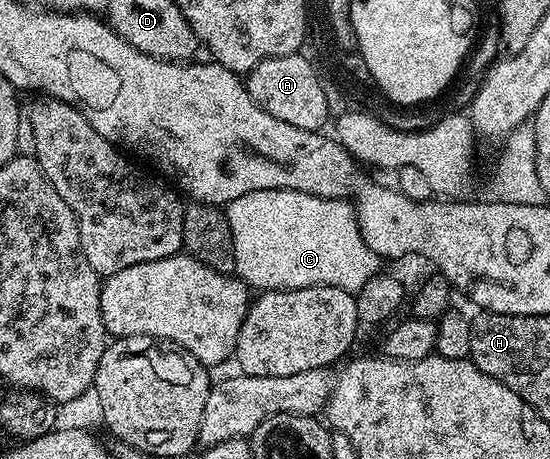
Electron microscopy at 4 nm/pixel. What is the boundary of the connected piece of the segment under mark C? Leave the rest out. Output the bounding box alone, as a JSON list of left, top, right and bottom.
[224,191,380,293]

